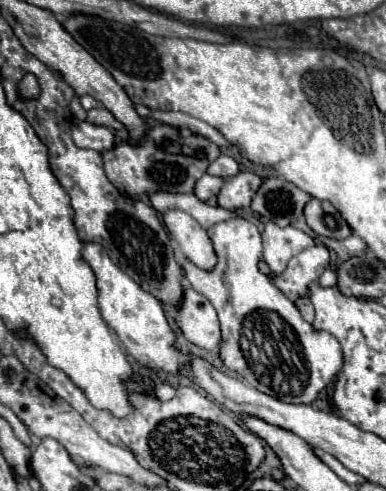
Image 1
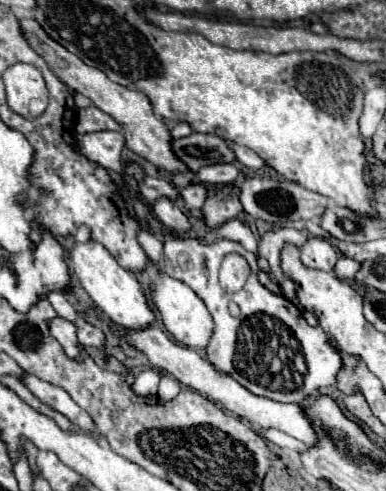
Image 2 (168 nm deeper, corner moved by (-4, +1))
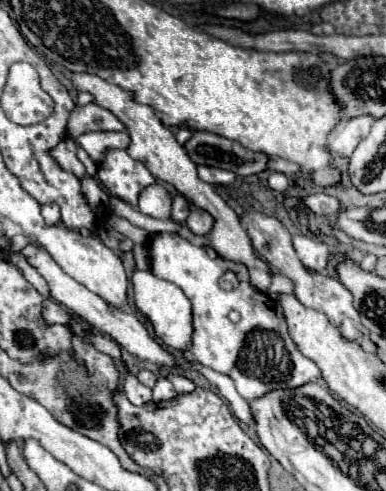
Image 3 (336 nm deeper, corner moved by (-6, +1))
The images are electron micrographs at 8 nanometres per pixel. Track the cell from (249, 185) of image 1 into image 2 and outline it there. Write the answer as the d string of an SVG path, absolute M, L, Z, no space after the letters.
M221 187L217 191L217 195L207 199L201 207L201 215L203 215L203 221L207 223L207 227L219 227L241 211L243 211L243 207L237 199L237 187Z

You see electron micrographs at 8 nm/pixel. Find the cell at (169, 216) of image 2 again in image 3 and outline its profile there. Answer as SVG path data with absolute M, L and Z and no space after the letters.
M161 183L149 185L139 195L139 211L155 219L171 219L171 205L173 199Z

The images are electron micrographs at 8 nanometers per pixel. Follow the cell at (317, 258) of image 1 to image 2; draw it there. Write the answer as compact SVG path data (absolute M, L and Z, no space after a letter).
M309 237L301 247L301 263L305 267L319 271L333 271L335 261L337 261L337 253L325 239Z

